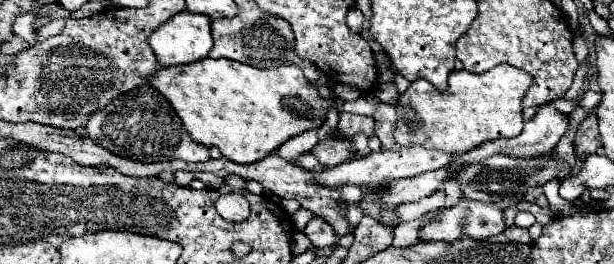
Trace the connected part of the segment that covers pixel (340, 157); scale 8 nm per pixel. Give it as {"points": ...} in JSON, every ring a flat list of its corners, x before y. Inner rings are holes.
{"points":[[331,137,331,139,325,139,325,141,319,141,311,153,317,157,317,161,323,165,323,167,335,167,335,165,341,165,345,161,349,161,355,153,355,147,349,143,349,141,343,141,343,139,337,139,337,137]]}

